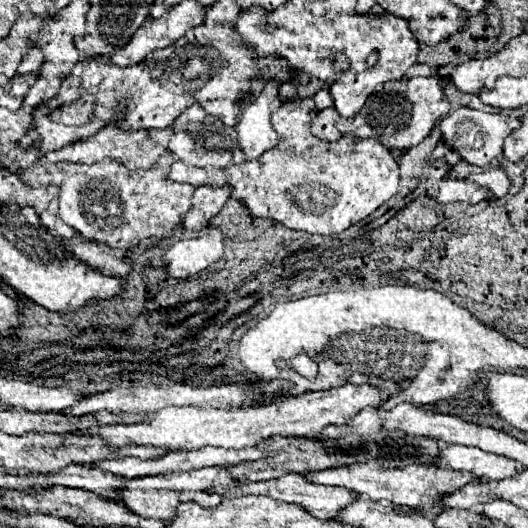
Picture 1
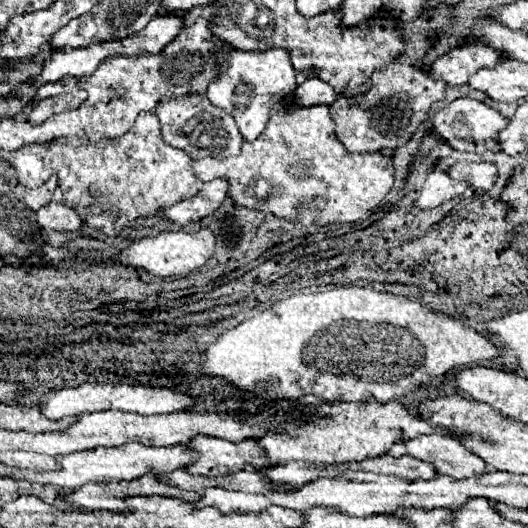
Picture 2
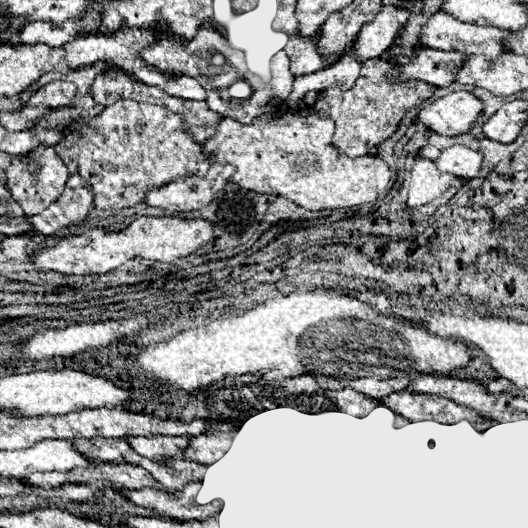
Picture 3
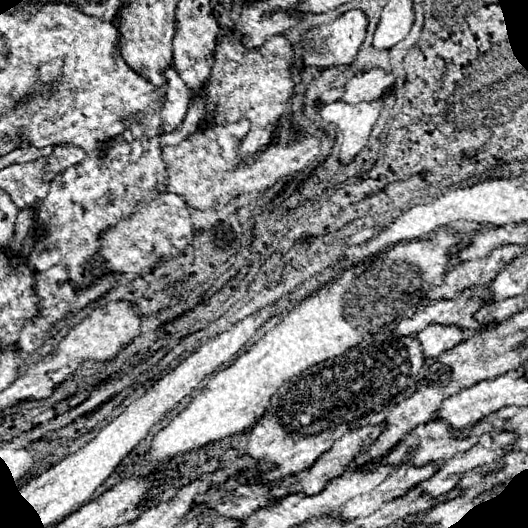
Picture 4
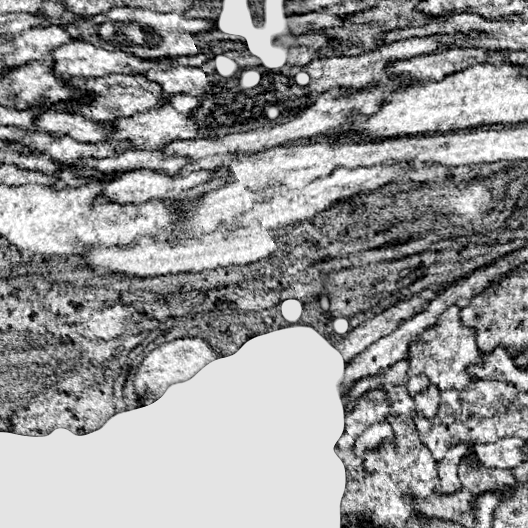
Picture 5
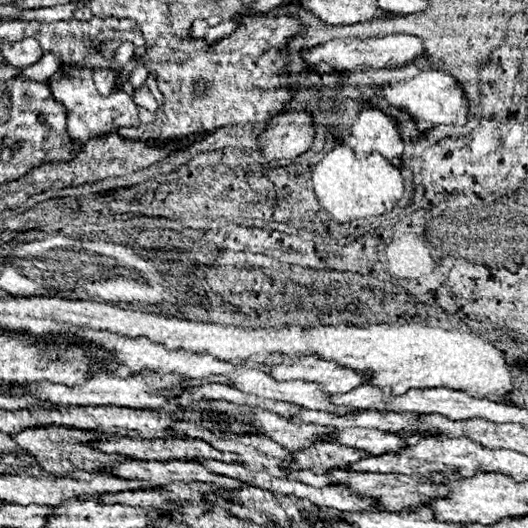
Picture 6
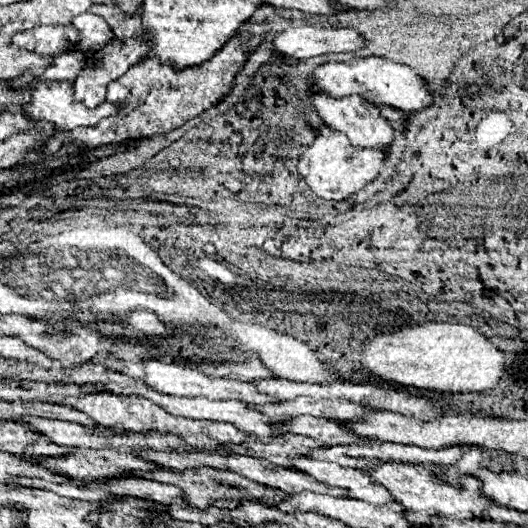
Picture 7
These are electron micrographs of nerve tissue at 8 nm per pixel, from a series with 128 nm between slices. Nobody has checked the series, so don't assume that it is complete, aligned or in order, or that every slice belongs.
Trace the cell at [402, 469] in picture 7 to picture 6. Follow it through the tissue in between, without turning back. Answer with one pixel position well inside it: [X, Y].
[488, 496]

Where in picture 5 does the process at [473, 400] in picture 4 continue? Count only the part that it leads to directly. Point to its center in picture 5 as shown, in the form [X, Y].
[188, 79]

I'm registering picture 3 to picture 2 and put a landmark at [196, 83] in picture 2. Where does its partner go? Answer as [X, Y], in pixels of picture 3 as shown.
[189, 85]

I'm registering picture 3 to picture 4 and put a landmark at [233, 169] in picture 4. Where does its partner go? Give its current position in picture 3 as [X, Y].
[290, 160]

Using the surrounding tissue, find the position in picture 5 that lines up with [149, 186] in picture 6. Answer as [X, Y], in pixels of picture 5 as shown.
[393, 308]

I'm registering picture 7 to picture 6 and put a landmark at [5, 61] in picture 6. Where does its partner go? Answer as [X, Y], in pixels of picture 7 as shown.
[0, 71]

